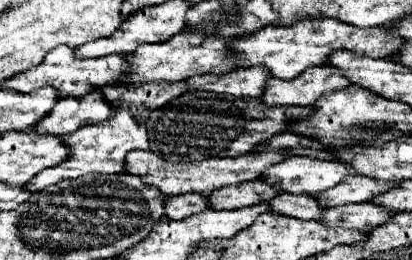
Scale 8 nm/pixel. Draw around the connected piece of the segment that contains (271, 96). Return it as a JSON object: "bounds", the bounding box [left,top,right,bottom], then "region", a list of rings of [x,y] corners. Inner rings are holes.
{"bounds":[260,64,350,106],"region":[[[322,64],[318,68],[306,68],[306,72],[294,80],[268,78],[260,100],[266,106],[312,106],[324,92],[346,86],[350,86],[350,82],[338,68]]]}

